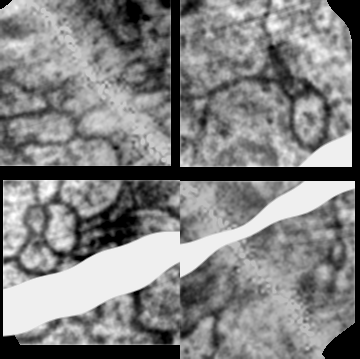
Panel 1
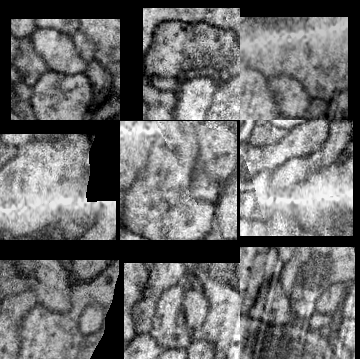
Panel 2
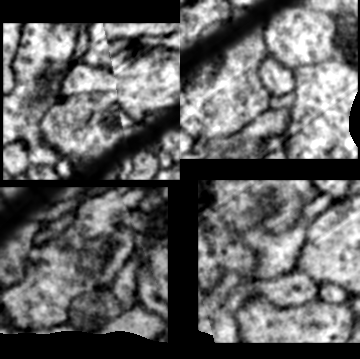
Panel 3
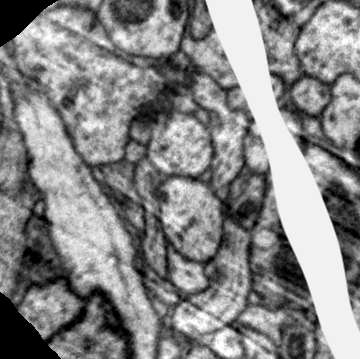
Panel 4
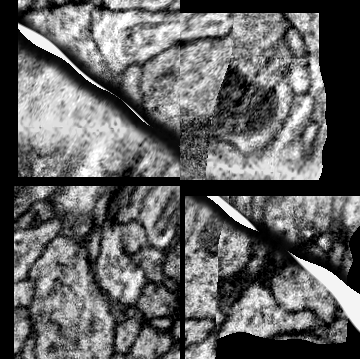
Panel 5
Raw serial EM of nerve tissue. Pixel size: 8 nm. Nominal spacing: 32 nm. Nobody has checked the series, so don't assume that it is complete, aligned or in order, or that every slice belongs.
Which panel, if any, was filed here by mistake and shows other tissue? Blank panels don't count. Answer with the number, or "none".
4

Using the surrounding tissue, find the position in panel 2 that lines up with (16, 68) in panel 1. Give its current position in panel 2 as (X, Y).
(51, 145)

